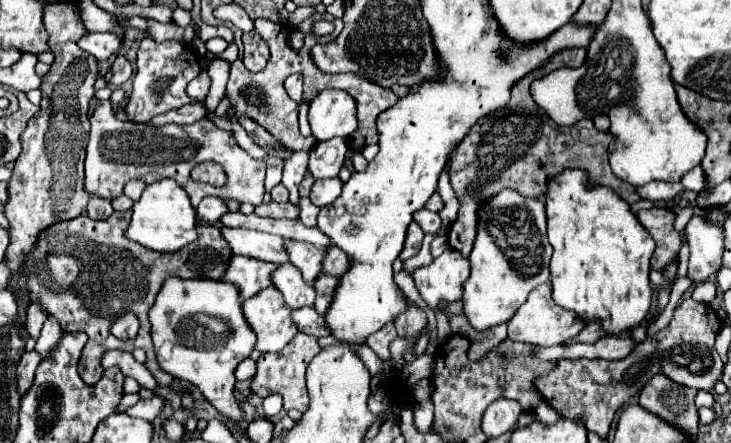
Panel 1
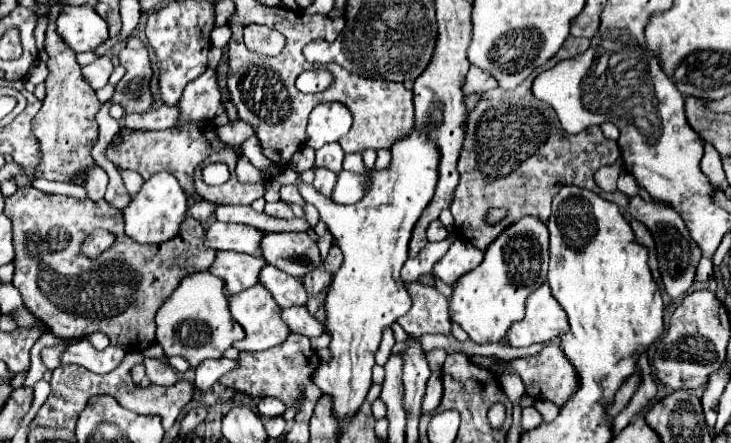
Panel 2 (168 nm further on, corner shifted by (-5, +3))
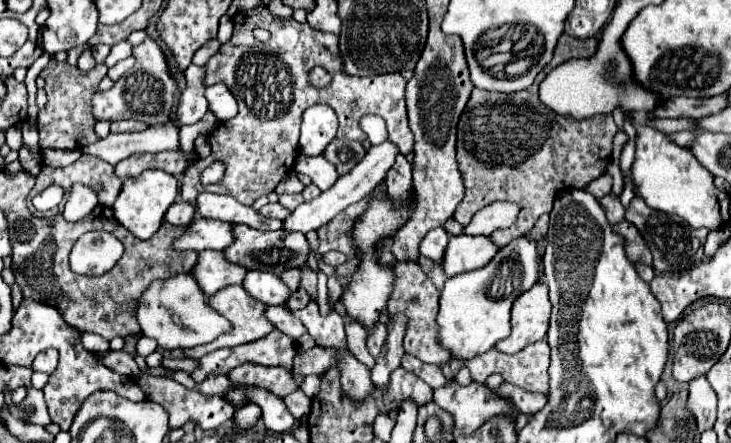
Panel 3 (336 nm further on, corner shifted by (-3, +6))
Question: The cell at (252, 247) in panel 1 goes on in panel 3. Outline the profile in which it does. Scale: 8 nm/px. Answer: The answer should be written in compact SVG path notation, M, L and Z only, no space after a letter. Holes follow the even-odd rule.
M198 219L190 221L186 231L174 239L172 247L176 251L204 251L204 249L224 249L234 241L232 225L214 221L214 219Z

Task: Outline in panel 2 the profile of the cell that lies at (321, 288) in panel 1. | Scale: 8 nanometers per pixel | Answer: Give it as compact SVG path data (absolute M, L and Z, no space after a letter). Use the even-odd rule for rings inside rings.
M318 266L308 276L304 276L302 282L304 282L306 290L308 290L308 304L306 304L306 308L314 314L314 312L318 312L318 308L326 300L326 294L328 294L328 288L330 288L330 282L332 282L332 274L328 274L322 266Z

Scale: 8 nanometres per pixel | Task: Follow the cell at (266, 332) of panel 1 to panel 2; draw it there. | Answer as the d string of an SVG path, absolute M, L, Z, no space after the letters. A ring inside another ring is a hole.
M256 284L236 296L230 298L230 312L234 316L234 320L244 328L246 338L240 340L238 344L234 344L238 350L244 352L262 352L262 350L270 350L274 346L280 346L286 338L288 338L288 324L284 324L282 316L280 316L280 308L276 304L276 300L272 300L272 294L268 294L268 288L264 288L262 284Z

